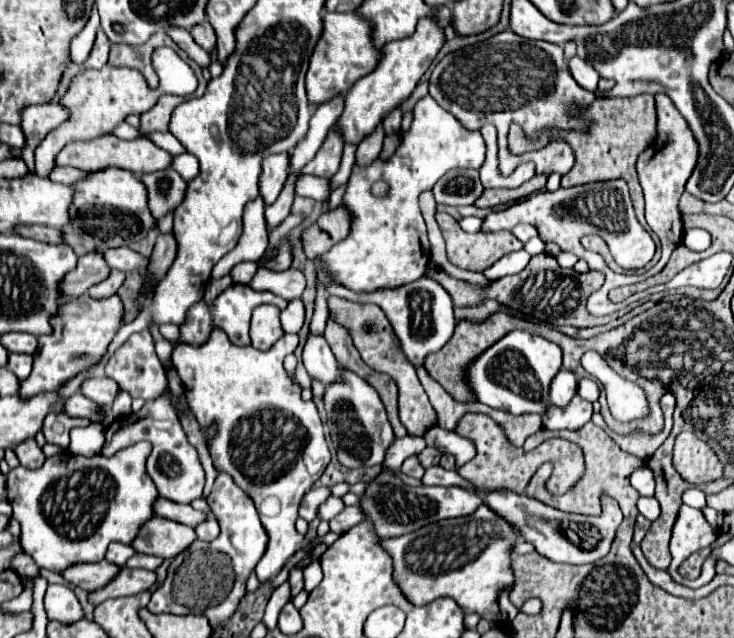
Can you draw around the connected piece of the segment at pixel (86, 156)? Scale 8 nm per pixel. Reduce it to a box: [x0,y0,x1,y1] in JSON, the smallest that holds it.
[56,134,172,176]

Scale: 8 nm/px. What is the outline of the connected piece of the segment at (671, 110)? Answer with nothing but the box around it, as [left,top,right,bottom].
[636,94,698,268]

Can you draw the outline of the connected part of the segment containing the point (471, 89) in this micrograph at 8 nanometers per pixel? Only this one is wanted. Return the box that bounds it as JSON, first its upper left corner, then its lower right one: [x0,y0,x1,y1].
[430,30,596,142]

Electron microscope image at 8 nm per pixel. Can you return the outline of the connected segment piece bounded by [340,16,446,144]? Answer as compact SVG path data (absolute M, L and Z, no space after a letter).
M434 16L420 18L416 32L412 36L396 42L388 42L382 48L378 66L368 76L362 76L346 94L344 112L340 116L340 128L342 128L344 140L354 144L362 142L392 108L400 106L412 94L418 80L428 70L428 66L432 64L432 60L436 58L444 42L446 42L444 30Z

